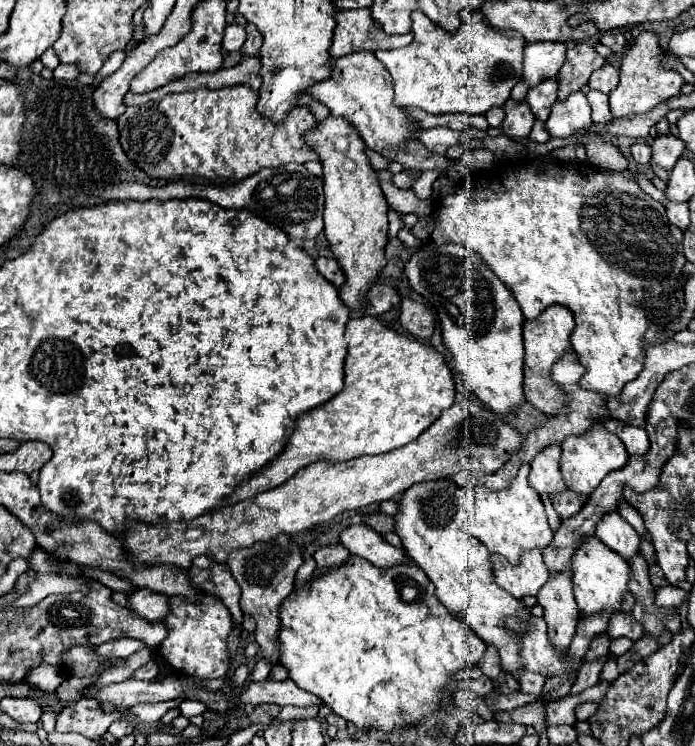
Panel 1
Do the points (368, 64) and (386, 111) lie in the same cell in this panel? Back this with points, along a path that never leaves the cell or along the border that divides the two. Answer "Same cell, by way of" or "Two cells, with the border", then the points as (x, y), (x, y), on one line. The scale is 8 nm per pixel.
Same cell, by way of (370, 74), (370, 89), (381, 97)

